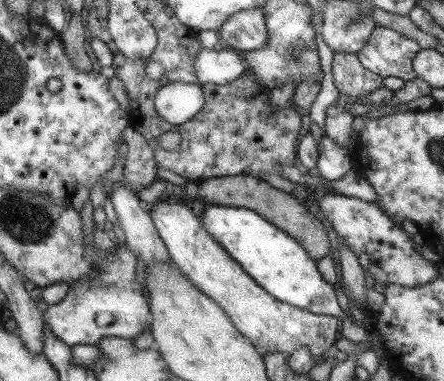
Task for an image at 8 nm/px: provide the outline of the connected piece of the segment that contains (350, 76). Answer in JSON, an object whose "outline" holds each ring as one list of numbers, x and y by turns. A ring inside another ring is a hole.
{"outline":[[334,52,332,72,340,94,359,103,373,90,383,86,383,77,365,69,356,54]]}

